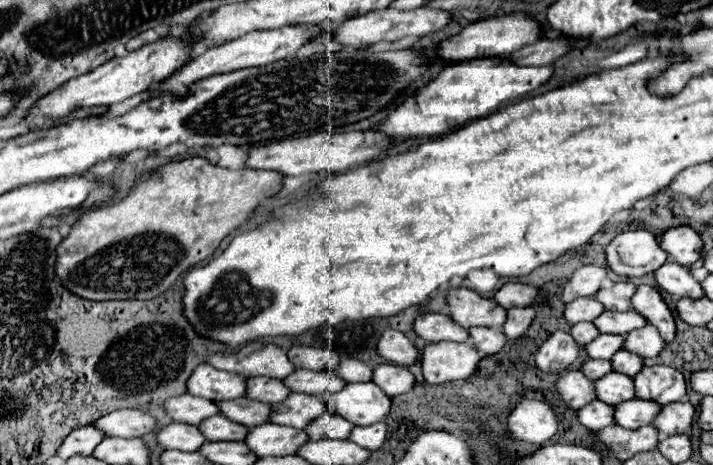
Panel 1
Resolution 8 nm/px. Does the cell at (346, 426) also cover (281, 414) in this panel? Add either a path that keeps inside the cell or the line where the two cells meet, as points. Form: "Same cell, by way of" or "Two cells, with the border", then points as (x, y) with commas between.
Two cells, with the border (304, 430), (304, 427), (306, 427), (306, 425), (308, 425), (310, 421), (316, 420), (316, 417), (320, 417), (322, 413), (328, 412)

